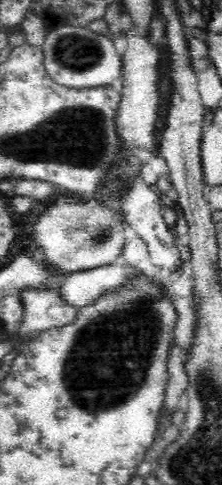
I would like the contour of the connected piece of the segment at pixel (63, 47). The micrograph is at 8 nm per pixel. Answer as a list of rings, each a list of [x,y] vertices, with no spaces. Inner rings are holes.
[[[59,26],[48,31],[44,52],[44,68],[58,84],[69,88],[110,86],[122,76],[122,56],[117,52],[110,36],[97,34],[87,27]]]

